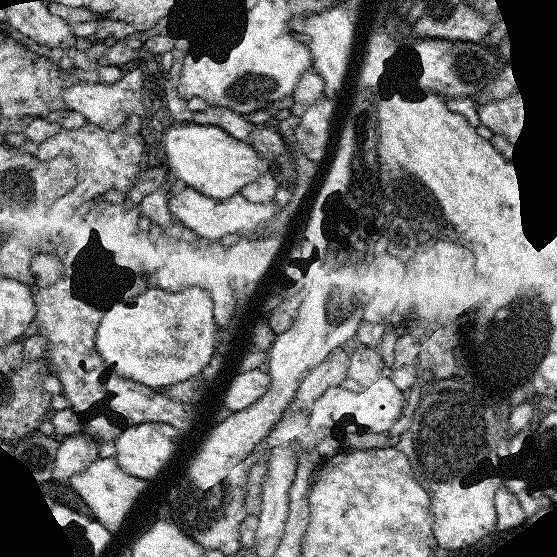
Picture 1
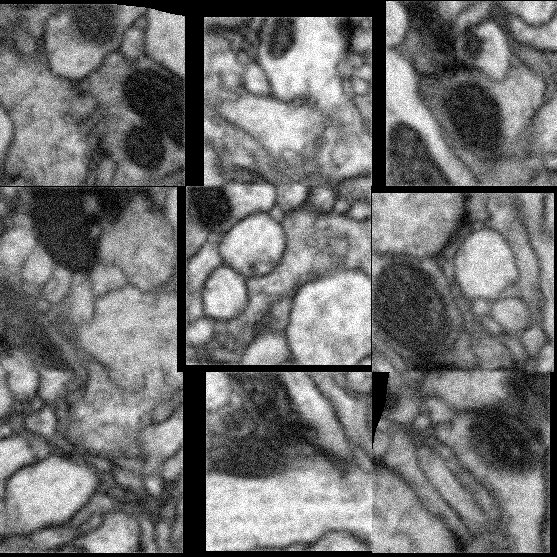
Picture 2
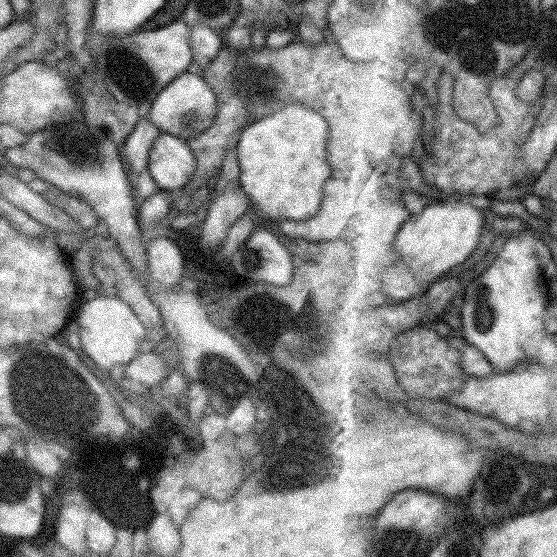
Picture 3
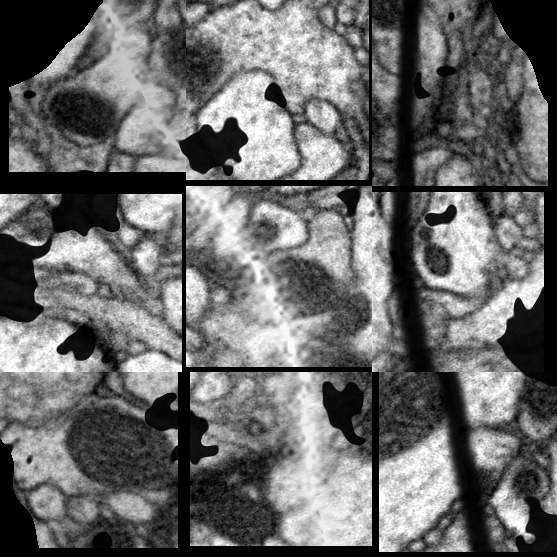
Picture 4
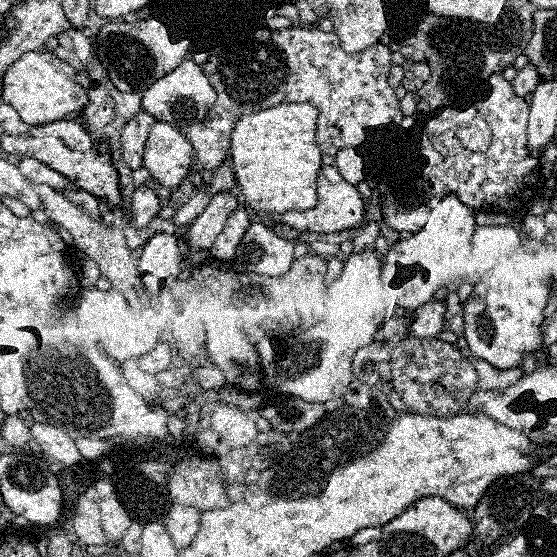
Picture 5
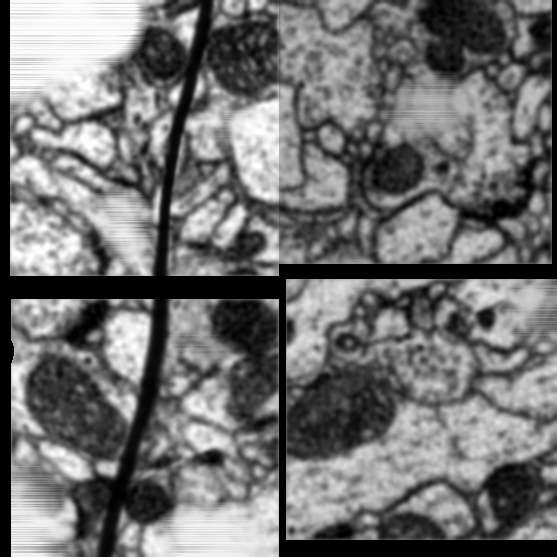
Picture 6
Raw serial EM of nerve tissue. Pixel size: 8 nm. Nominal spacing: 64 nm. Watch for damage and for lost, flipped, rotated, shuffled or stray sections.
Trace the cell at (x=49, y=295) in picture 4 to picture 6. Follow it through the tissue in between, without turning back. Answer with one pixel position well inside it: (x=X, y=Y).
(x=31, y=172)

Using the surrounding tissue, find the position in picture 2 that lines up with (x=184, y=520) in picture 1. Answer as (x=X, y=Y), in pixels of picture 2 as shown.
(x=488, y=415)

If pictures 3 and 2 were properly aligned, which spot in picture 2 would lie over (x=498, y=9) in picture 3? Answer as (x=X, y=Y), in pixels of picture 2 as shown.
(x=180, y=109)

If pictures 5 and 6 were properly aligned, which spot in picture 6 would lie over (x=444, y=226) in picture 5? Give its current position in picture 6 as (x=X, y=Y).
(x=422, y=228)

